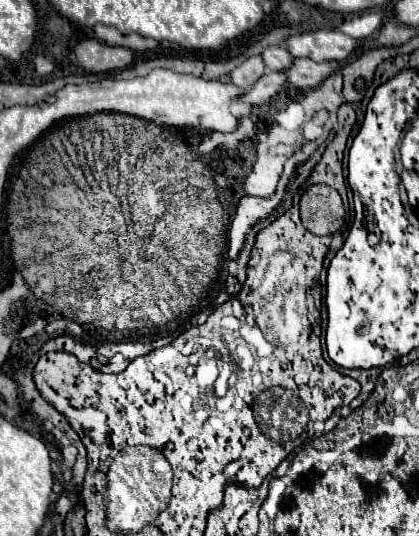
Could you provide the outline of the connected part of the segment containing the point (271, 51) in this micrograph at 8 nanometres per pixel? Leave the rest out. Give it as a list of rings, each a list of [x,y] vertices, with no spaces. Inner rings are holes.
[[[268,46],[260,54],[260,58],[268,70],[282,70],[284,66],[288,66],[292,62],[292,56],[282,46]]]

